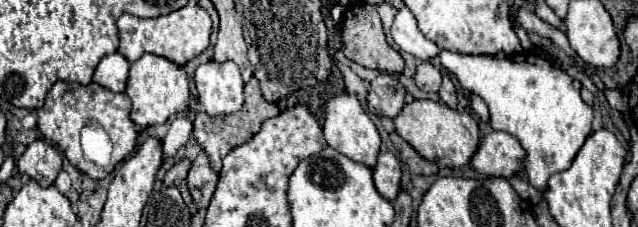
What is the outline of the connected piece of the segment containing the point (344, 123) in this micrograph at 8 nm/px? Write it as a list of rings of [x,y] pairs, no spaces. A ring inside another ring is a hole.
[[[342,93],[342,95],[332,97],[330,101],[326,101],[324,139],[332,149],[340,151],[342,155],[350,157],[352,161],[362,163],[370,169],[376,165],[376,157],[378,157],[378,151],[380,151],[380,135],[378,135],[376,125],[372,123],[372,119],[364,113],[364,109],[362,109],[360,101],[356,99],[356,95]]]

